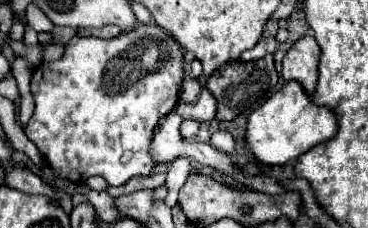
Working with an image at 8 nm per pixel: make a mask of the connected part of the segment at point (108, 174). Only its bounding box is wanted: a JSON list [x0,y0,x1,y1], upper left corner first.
[24,25,184,185]

